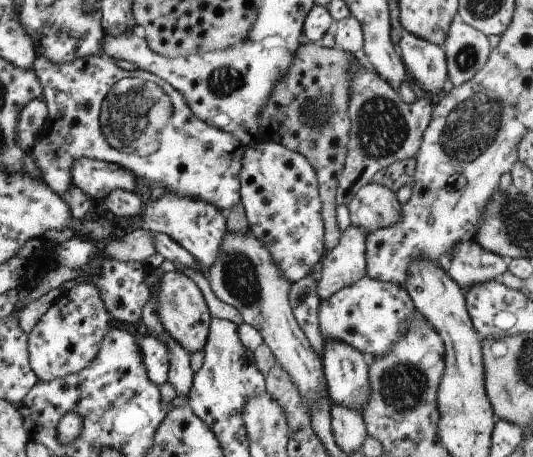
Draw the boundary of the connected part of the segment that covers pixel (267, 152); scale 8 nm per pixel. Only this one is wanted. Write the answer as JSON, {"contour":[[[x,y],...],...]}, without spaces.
{"contour":[[[263,138],[245,148],[242,163],[241,202],[250,231],[267,247],[283,278],[292,283],[313,273],[326,249],[322,200],[312,164],[301,153]]]}

